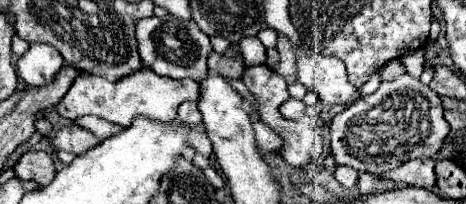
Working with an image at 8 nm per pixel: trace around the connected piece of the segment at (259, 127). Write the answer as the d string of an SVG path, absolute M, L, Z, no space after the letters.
M254 122L254 132L256 132L256 140L260 144L260 150L264 152L272 152L272 150L280 150L284 138L278 132L272 132L264 122Z

